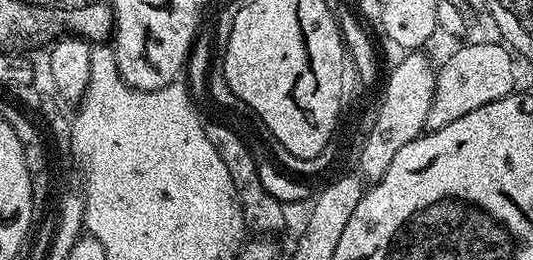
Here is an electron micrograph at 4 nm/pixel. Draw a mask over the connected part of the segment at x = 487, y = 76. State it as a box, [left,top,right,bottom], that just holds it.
[428,42,516,128]

